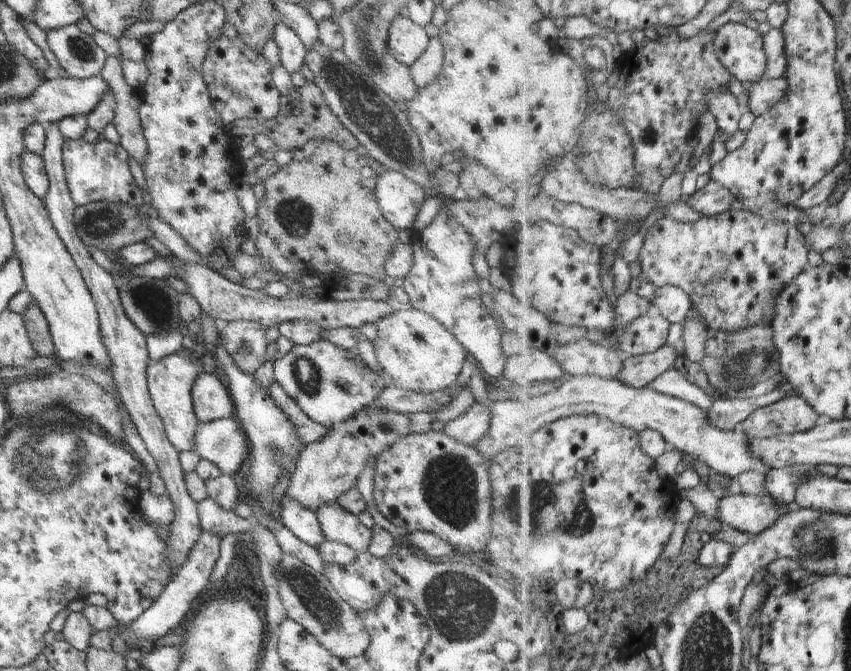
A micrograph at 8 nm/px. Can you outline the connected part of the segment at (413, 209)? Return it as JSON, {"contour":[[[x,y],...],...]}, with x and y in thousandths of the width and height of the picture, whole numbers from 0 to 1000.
{"contour":[[[451,255],[441,273],[444,307],[467,344],[484,343],[484,334],[502,297],[499,283],[468,255]]]}

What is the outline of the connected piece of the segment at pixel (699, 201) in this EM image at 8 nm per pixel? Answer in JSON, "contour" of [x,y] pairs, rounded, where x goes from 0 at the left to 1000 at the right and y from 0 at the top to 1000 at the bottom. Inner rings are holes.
{"contour":[[[834,268],[831,280],[823,282],[808,301],[816,313],[838,323],[860,311],[863,297],[863,288],[857,280]]]}

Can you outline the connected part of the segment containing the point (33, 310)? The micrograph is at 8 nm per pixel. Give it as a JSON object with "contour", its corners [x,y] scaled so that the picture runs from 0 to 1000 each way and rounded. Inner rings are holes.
{"contour":[[[41,452],[33,455],[26,469],[35,510],[43,528],[66,534],[58,483],[47,458]]]}

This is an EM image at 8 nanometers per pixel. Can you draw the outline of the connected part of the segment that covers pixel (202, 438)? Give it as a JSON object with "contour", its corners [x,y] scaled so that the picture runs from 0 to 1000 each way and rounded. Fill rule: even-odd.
{"contour":[[[275,621],[235,630],[229,647],[233,680],[271,711],[293,678],[293,659]]]}

